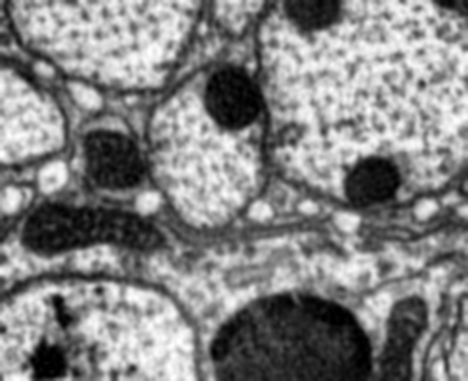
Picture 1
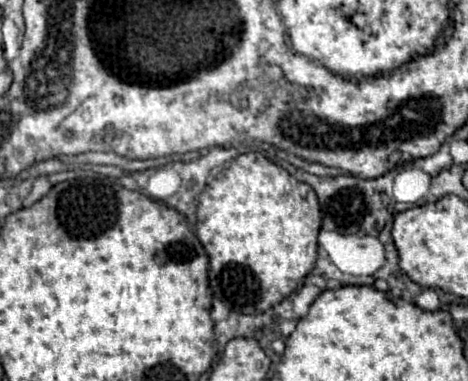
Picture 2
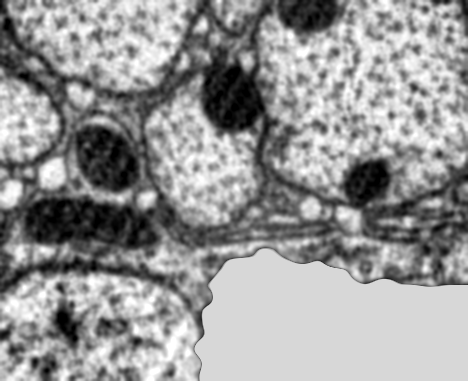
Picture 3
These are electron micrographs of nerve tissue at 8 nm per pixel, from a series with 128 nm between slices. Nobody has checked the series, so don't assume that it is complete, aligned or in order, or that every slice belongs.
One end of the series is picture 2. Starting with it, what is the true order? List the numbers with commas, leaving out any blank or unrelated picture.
2, 1, 3

